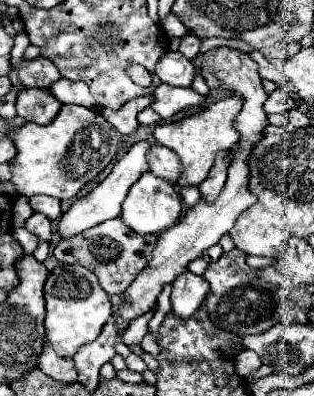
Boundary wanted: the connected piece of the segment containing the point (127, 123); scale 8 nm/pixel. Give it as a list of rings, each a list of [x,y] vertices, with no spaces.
[[[142,96],[142,98],[134,98],[130,102],[126,102],[122,108],[118,110],[110,110],[110,108],[102,108],[100,114],[122,134],[132,134],[138,126],[136,122],[136,114],[144,108],[148,108],[148,104],[152,102],[152,96]]]

